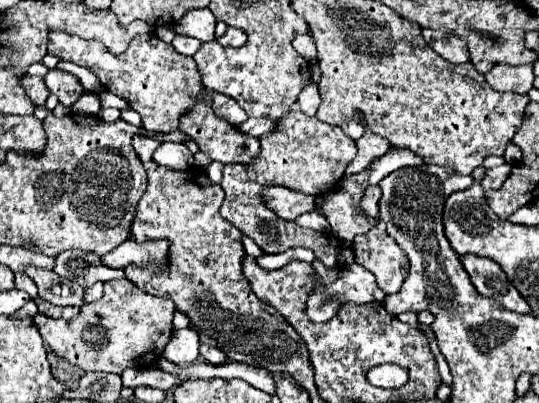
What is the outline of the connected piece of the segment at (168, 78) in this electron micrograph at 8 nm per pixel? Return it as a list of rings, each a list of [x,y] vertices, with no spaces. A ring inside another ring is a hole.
[[[52,30],[48,38],[48,54],[88,68],[96,74],[104,90],[128,100],[140,114],[144,128],[152,132],[174,132],[180,116],[196,102],[196,96],[202,90],[194,58],[176,52],[172,44],[162,42],[154,32],[138,34],[130,40],[126,52],[110,54],[108,48],[96,40],[82,40],[80,36]]]

